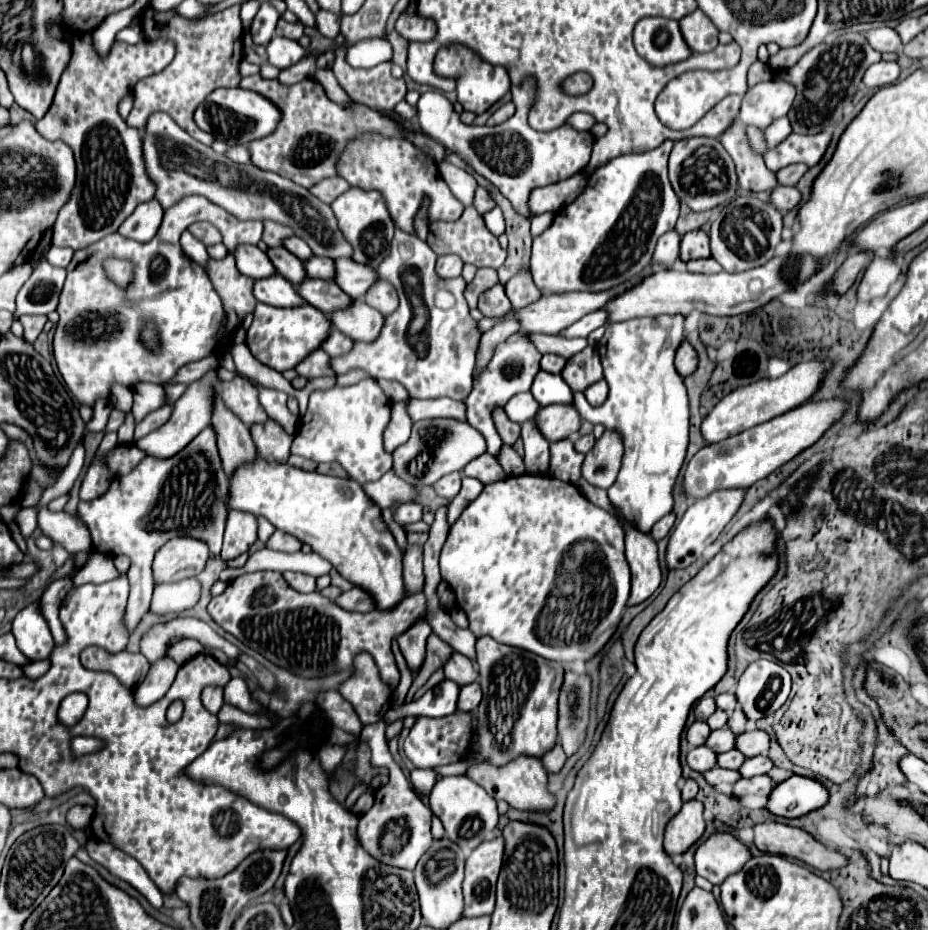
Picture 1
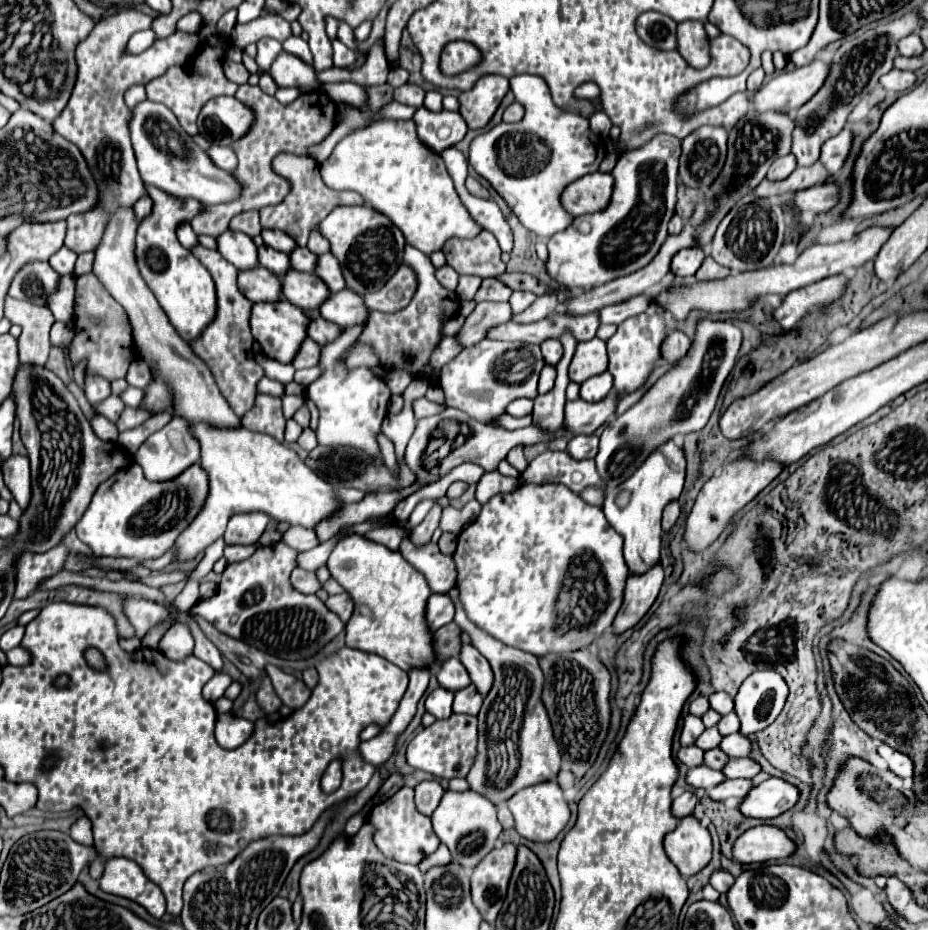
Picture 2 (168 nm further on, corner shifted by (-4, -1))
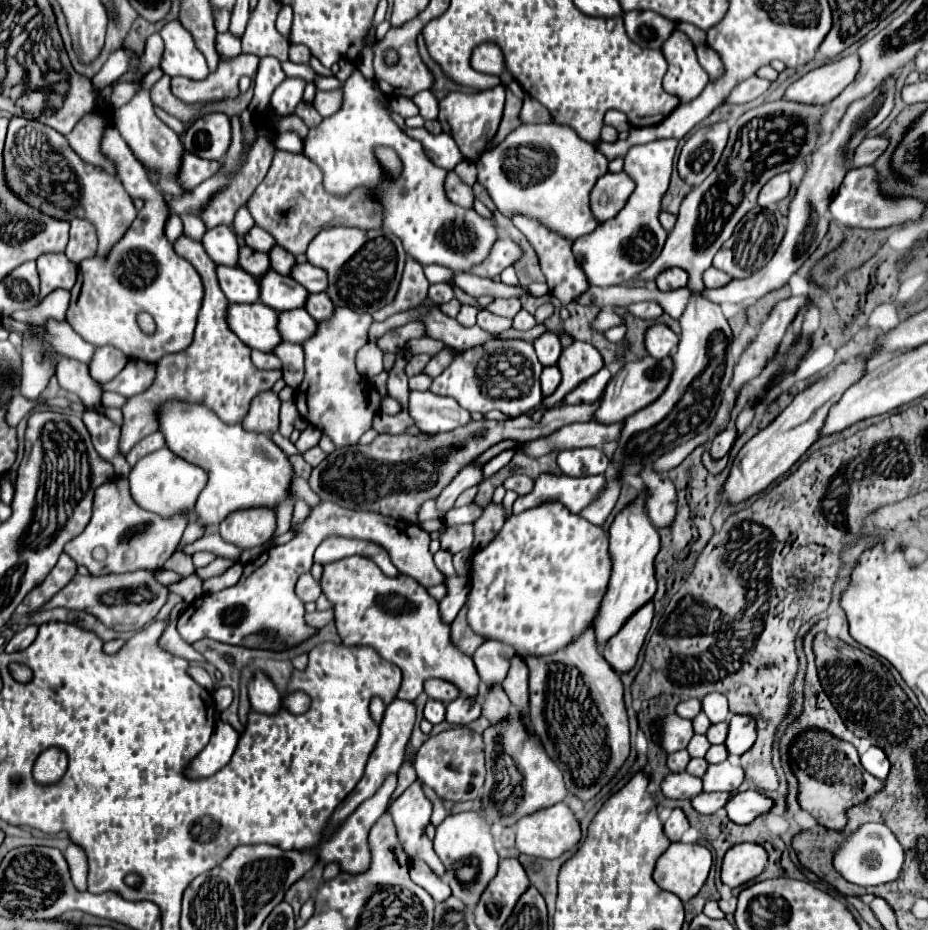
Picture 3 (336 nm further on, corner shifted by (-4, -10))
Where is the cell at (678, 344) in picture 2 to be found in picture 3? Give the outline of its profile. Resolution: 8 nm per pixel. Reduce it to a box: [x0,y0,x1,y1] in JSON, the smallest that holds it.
[644,323,678,359]

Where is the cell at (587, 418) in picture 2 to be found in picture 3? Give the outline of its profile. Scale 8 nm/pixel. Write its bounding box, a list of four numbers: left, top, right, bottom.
[594,355,674,423]

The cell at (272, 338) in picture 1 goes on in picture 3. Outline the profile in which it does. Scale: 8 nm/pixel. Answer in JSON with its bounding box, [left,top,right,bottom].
[226,303,282,351]

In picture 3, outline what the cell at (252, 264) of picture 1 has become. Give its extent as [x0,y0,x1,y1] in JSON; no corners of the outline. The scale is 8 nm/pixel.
[202,225,238,265]

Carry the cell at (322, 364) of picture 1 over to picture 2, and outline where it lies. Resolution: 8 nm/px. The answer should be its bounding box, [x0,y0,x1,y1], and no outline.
[294,340,322,370]

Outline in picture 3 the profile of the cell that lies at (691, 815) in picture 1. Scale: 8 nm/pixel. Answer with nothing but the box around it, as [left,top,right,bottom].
[654,843,712,903]

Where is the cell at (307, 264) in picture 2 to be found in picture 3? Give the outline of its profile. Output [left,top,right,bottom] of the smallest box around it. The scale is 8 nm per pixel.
[268,245,294,275]

